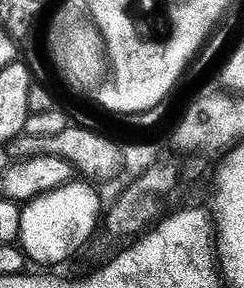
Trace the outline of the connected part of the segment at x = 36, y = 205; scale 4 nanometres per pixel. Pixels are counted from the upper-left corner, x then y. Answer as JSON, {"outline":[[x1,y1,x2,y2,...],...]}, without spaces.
{"outline":[[72,181,48,195,38,195,23,207,19,243,32,264,63,263,71,259,90,241,98,227,100,230,99,195,95,191,98,190,86,181]]}

